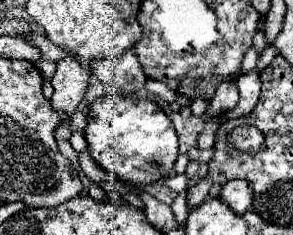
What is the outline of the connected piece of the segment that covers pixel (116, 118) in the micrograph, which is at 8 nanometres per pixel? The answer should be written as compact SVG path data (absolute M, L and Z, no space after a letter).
M100 97L90 111L84 137L88 141L92 159L104 169L112 171L122 183L144 187L170 177L174 171L178 157L178 137L174 125L148 97Z

